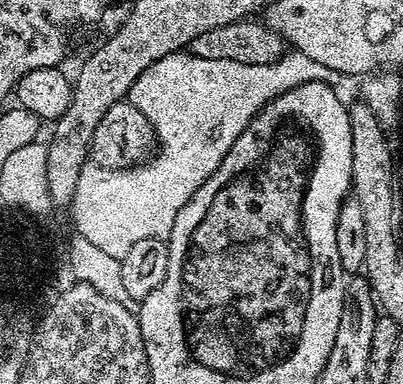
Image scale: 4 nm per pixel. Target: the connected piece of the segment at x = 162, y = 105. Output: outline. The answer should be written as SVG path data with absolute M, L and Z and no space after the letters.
M188 50L175 52L154 62L132 83L130 103L142 110L142 114L146 114L146 118L152 123L158 147L151 159L135 168L103 168L91 162L83 165L70 205L70 213L77 219L77 228L83 231L83 237L87 241L119 261L134 242L144 238L167 238L172 233L174 218L178 218L178 210L182 210L182 206L190 202L198 186L205 184L214 170L218 170L222 158L226 158L230 146L234 146L238 134L246 130L249 122L274 97L315 80L329 84L345 106L357 103L357 77L330 70L330 66L322 66L322 62L314 62L314 58L295 50L285 51L273 64L243 64L198 58Z

